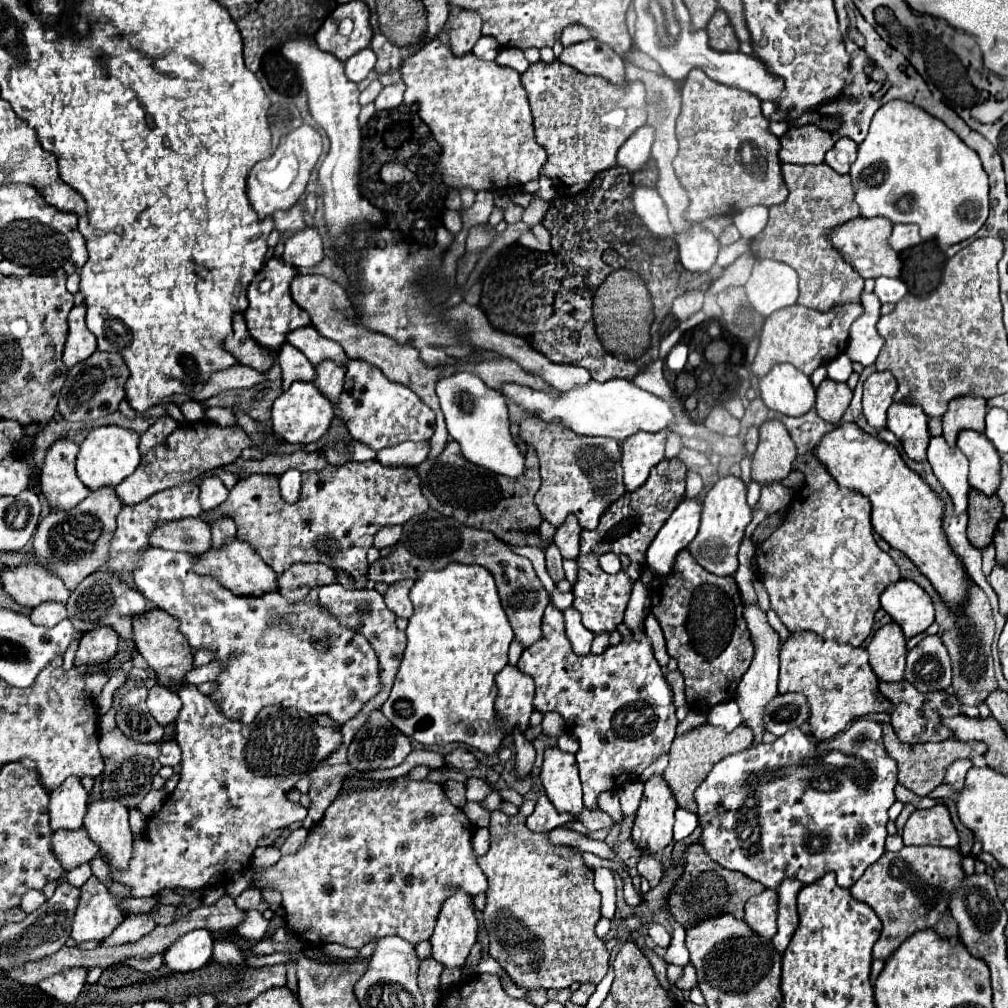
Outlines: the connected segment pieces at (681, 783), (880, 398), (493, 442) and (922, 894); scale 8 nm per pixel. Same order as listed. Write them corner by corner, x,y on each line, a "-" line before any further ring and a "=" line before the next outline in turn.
701,725
693,731
689,731
687,735
681,735
681,737
675,737
673,745
671,745
671,751
669,751
669,765
663,773
665,781
671,785
673,789
673,795
677,799
677,805
691,811
691,813
697,813
697,803
695,803
695,789
701,781
705,781
707,773
713,769
713,765
717,761
721,761
723,757
731,755
731,753
737,753
737,751
743,751
743,749
749,749
753,745
753,731
747,727
747,725
739,725
737,729
733,731
725,731
721,727
715,727
715,725
=
875,371
863,385
863,415
871,427
883,429
887,425
887,409
893,403
897,381
889,371
=
457,373
437,383
437,397
445,415
449,435
461,445
465,459
505,477
519,477
525,471
525,457
511,439
505,397
487,387
475,373
=
903,847
897,853
885,853
877,863
873,863
863,877
851,887
851,895
857,901
867,903
877,917
883,923
883,931
879,941
873,947
873,957
875,959
889,959
889,955
905,941
909,939
915,931
921,929
935,929
939,935
943,937
957,937
957,921
953,921
951,913
949,913
949,895
953,893
953,889
959,887
961,879
963,879
963,869
961,869
961,853
957,849
949,849
949,847

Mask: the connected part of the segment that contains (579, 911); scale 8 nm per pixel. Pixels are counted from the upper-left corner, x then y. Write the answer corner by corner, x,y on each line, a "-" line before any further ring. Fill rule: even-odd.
525,800
515,817
509,817
501,811
491,813
491,847
483,857
477,859
489,881
487,905
483,911
485,925
479,928
477,934
482,954
489,953
509,973
509,977
525,989
565,989
575,981
591,981
597,985
607,973
609,951
605,941
595,935
595,925
601,919
601,895
593,885
593,869
585,865
583,853
579,849
553,845
547,833
533,833
527,829
525,821
534,811
535,805
533,800

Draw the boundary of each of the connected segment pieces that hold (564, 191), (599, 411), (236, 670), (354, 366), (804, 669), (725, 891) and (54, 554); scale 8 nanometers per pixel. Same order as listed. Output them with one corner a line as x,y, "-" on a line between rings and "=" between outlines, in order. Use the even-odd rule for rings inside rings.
539,61
521,75
521,85
527,91
533,113
535,141
547,151
541,175
553,181
559,197
579,193
597,173
613,167
617,149
647,121
645,89
641,83
619,87
603,77
583,75
559,61
551,65
=
611,379
605,383
591,381
585,387
575,387
571,391
561,393
561,397
549,397
545,391
535,391
531,387
507,383
501,393
505,397
511,397
517,401
519,407
531,411
533,415
553,421
561,419
563,425
573,429
579,435
603,435
603,437
613,437
623,441
625,437
637,433
637,431
649,431
657,433
667,429
671,423
677,421
675,411
671,407
671,401
665,401
645,389
639,389
627,379
=
151,547
141,553
137,569
133,571
133,581
137,591
149,601
179,619
179,631
193,649
209,649
215,651
215,661
229,661
229,667
225,667
215,679
215,691
209,693
211,701
221,707
225,717
249,725
263,707
281,705
307,711
313,717
329,715
339,725
345,725
345,721
353,719
353,715
357,715
363,705
381,691
377,655
369,641
361,637
361,633
339,625
319,601
315,603
309,597
303,597
301,601
285,601
279,591
261,597
233,595
229,589
213,581
213,577
197,575
193,563
193,555
189,553
=
347,361
347,377
343,393
335,405
351,437
373,451
393,447
403,441
429,441
435,431
435,413
409,387
391,383
377,367
365,361
=
791,633
789,641
781,645
779,659
779,693
799,691
807,695
811,705
811,733
819,741
835,737
857,717
893,711
893,703
879,691
879,677
875,677
863,647
825,641
813,633
=
695,843
687,849
687,865
683,869
683,875
677,879
667,903
671,907
671,913
675,915
675,919
683,925
687,923
695,923
699,919
707,919
707,917
715,917
715,915
723,915
725,913
731,913
735,915
737,919
743,919
745,915
745,903
749,897
761,893
765,887
749,877
745,877
743,873
737,873
737,871
729,871
729,869
723,869
721,865
717,865
707,853
705,849
=
113,489
93,491
71,511
51,511
33,535
33,553
59,575
67,589
73,591
87,575
101,569
109,559
109,545
115,533
115,517
121,511
121,501

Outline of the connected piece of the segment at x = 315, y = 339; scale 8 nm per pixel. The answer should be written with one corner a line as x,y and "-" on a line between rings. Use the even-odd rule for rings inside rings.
307,325
307,327
301,327
297,331
291,331
289,337
287,337
287,343
295,345
299,351
303,351
305,357
313,365
319,365
323,359
337,361
339,365
347,361
347,355
343,353
343,349
335,341
323,337
313,325

